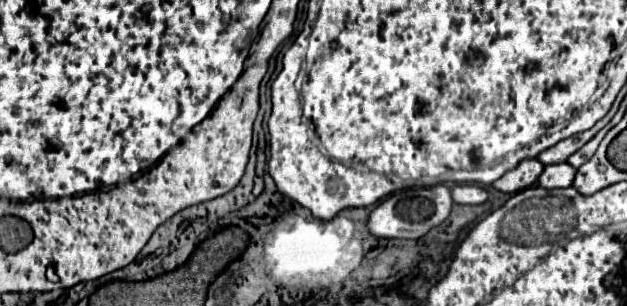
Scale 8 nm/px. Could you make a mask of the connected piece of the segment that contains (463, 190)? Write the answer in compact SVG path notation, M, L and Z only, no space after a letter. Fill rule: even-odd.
M455 185L451 189L451 199L455 203L465 203L465 205L479 205L487 201L487 191L477 187L477 185Z

